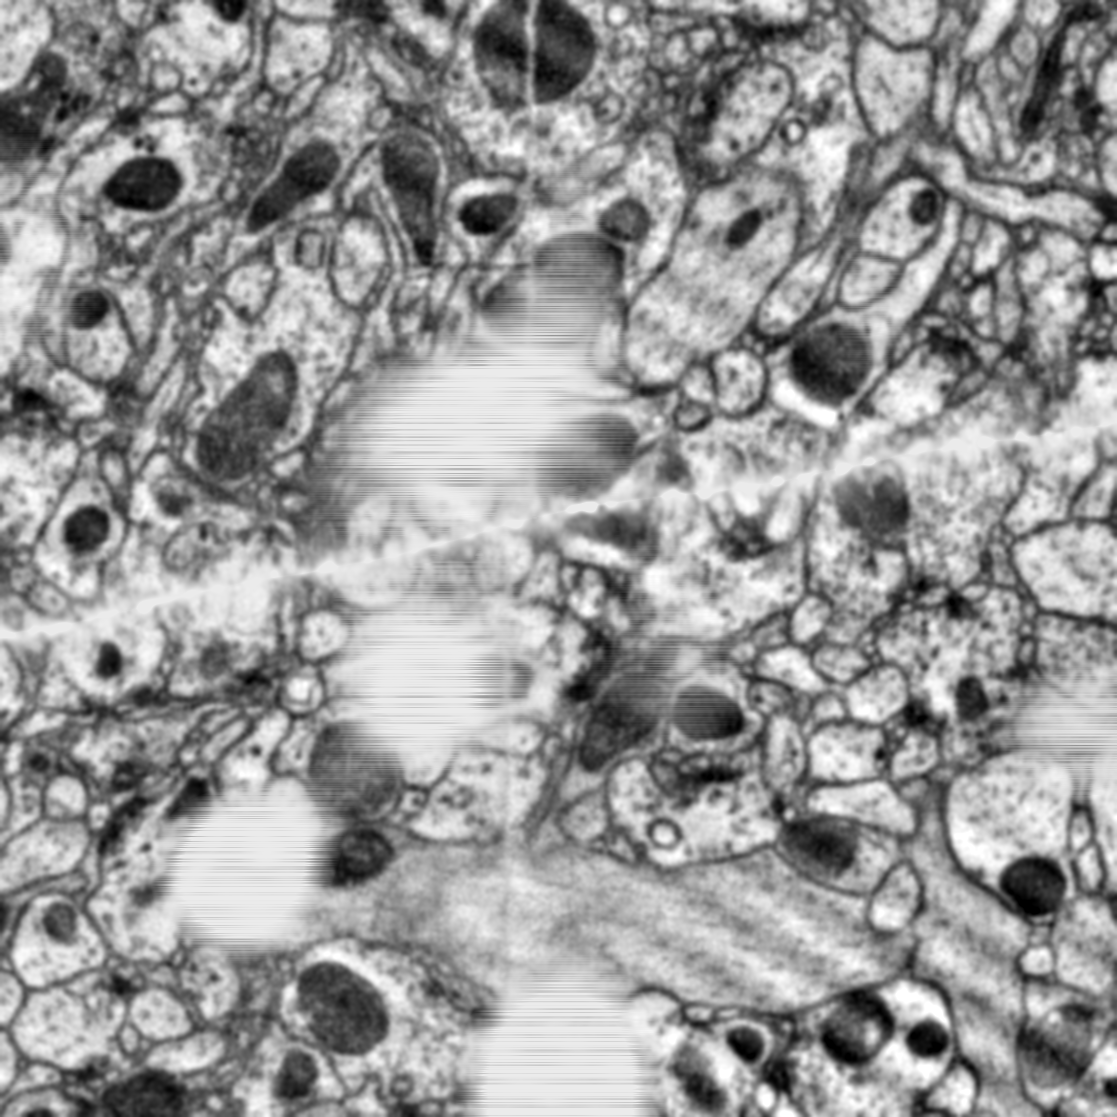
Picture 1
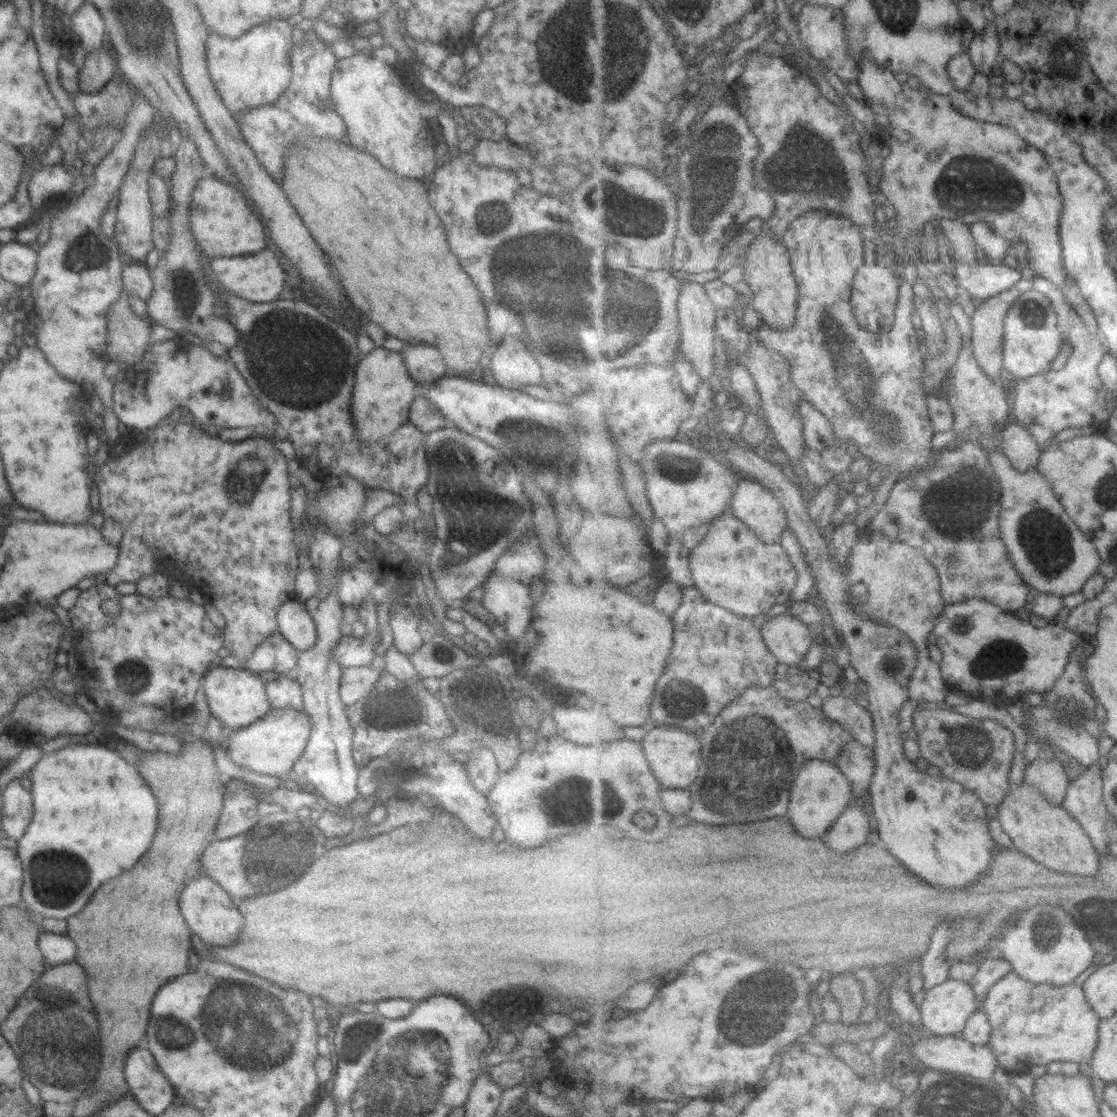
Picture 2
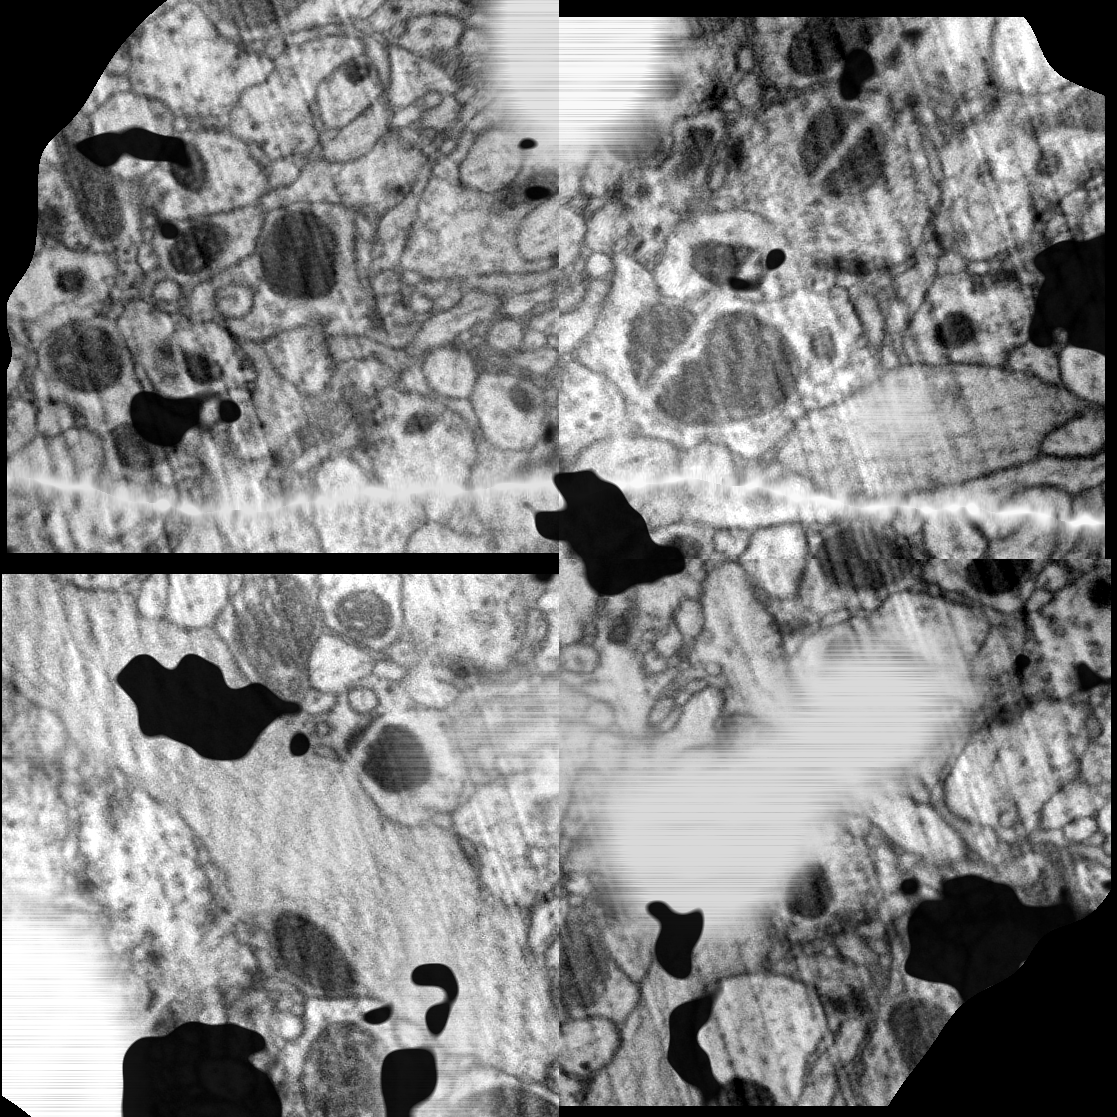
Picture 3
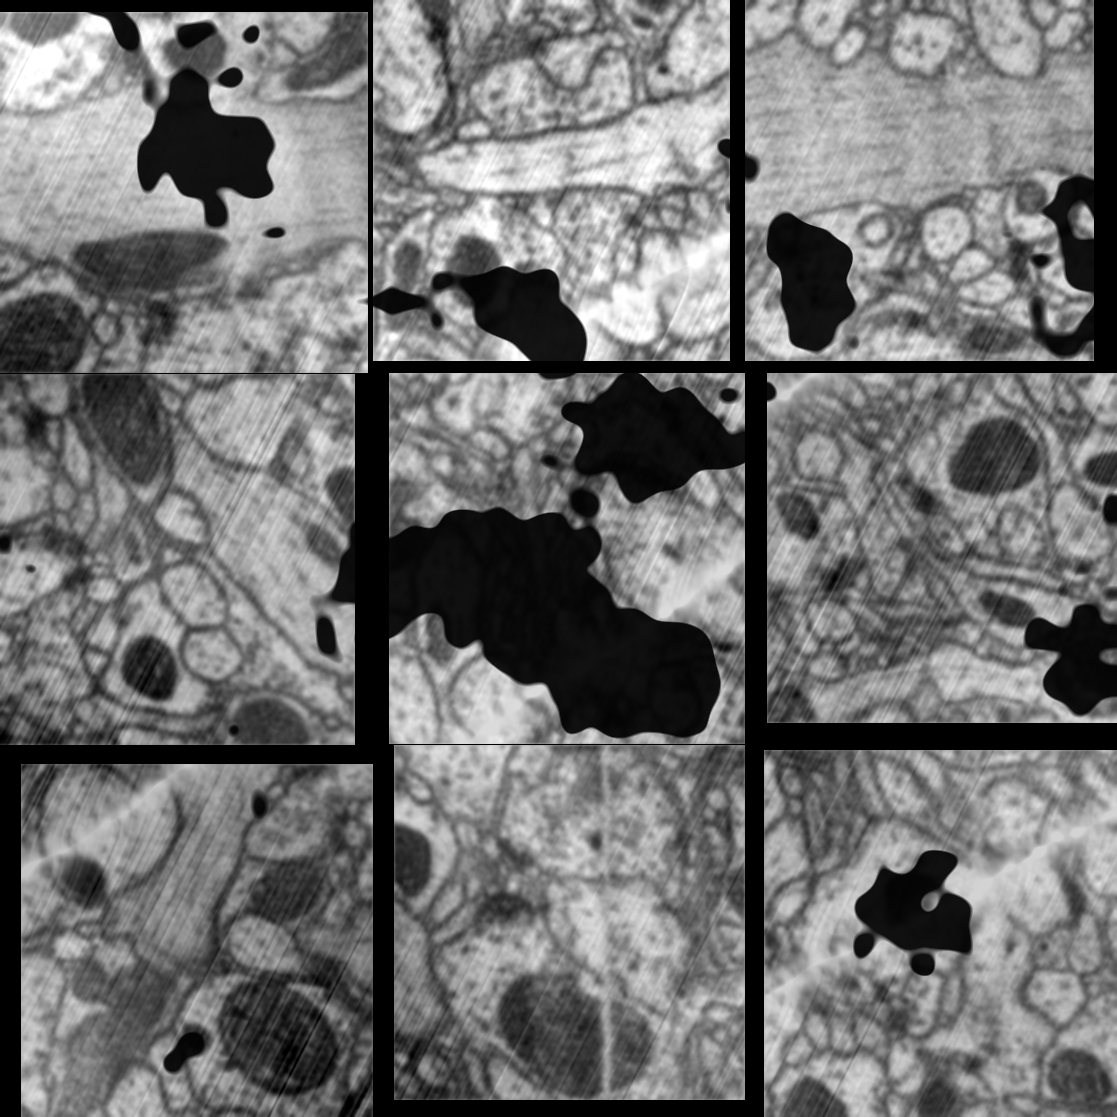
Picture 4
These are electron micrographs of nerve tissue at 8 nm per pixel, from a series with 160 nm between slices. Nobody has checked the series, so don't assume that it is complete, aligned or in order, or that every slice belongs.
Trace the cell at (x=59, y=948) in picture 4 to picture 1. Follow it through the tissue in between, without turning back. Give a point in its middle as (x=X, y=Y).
(x=1038, y=961)

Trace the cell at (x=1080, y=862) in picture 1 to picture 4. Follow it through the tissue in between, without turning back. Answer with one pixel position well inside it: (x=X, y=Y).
(x=30, y=901)

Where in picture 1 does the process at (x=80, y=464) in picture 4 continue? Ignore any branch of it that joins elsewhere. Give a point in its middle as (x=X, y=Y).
(x=1041, y=10)

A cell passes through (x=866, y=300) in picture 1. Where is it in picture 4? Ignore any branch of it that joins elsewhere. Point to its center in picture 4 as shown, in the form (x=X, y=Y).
(x=211, y=654)

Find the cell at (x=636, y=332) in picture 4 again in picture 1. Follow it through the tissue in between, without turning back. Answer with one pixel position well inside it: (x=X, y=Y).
(x=882, y=693)

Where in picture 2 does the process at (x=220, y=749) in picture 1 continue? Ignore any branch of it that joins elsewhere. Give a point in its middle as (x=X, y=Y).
(x=840, y=708)

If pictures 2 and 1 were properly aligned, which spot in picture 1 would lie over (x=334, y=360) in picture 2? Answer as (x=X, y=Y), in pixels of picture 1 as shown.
(x=794, y=358)

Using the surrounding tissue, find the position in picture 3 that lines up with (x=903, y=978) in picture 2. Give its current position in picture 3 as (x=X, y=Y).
(x=16, y=693)

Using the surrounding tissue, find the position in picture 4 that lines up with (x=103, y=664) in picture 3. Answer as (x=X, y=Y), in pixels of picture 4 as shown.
(x=841, y=138)

